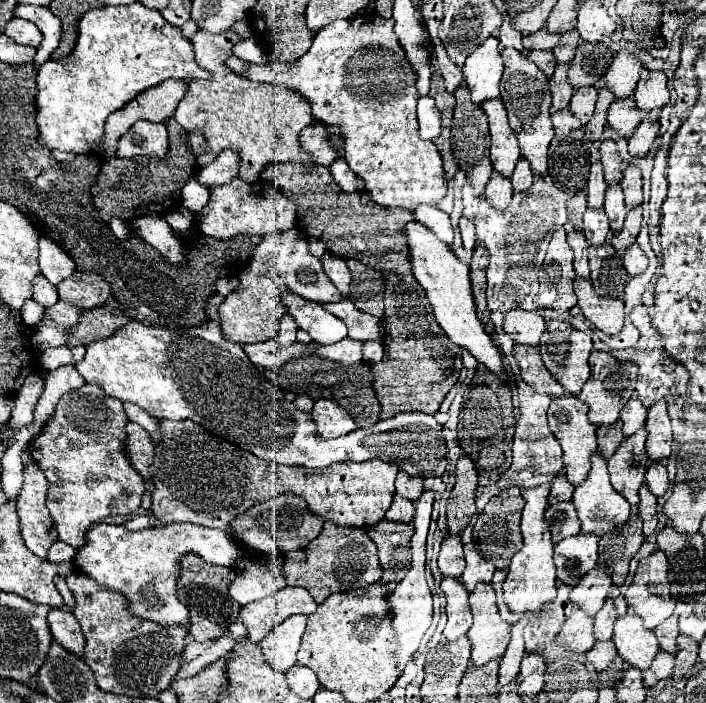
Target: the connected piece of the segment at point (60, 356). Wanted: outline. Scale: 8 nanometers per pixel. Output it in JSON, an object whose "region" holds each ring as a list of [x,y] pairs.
{"region":[[[62,346],[62,348],[48,348],[38,356],[40,364],[44,368],[58,368],[64,364],[72,364],[72,354],[70,348]]]}

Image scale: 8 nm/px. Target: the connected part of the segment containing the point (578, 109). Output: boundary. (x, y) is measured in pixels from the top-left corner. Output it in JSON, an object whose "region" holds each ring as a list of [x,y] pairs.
{"region":[[[584,86],[584,88],[578,88],[570,100],[570,110],[574,112],[574,116],[586,124],[592,114],[594,114],[594,102],[596,102],[596,96],[598,96],[598,90],[594,86]]]}

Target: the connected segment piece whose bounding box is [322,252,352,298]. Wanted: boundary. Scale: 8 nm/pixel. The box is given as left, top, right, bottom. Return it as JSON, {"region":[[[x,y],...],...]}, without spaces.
{"region":[[[326,252],[322,256],[322,266],[324,266],[324,272],[328,274],[328,278],[334,282],[334,286],[340,290],[342,298],[348,298],[350,296],[350,282],[352,282],[352,274],[346,266],[346,260],[332,254],[332,252]]]}

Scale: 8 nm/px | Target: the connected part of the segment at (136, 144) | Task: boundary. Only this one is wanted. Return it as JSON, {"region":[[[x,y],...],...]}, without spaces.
{"region":[[[136,122],[118,142],[118,156],[154,156],[164,158],[168,152],[168,130],[164,124]]]}

